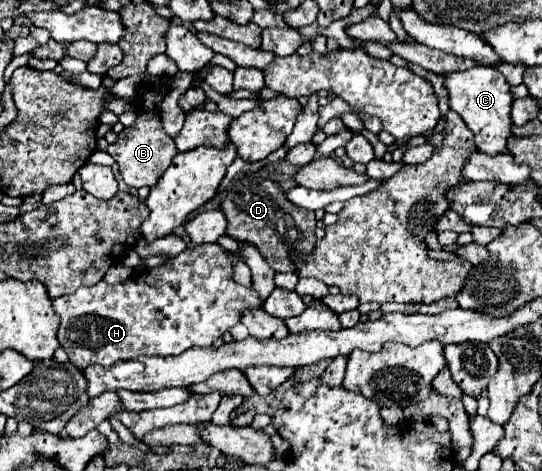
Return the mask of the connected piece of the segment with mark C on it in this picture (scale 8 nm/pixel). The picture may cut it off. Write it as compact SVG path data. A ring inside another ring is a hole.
M474 66L466 72L444 74L444 88L448 90L450 110L454 110L462 116L468 130L474 134L476 148L490 156L506 150L506 140L512 134L510 132L512 94L510 94L510 86L506 84L504 76L492 66Z

